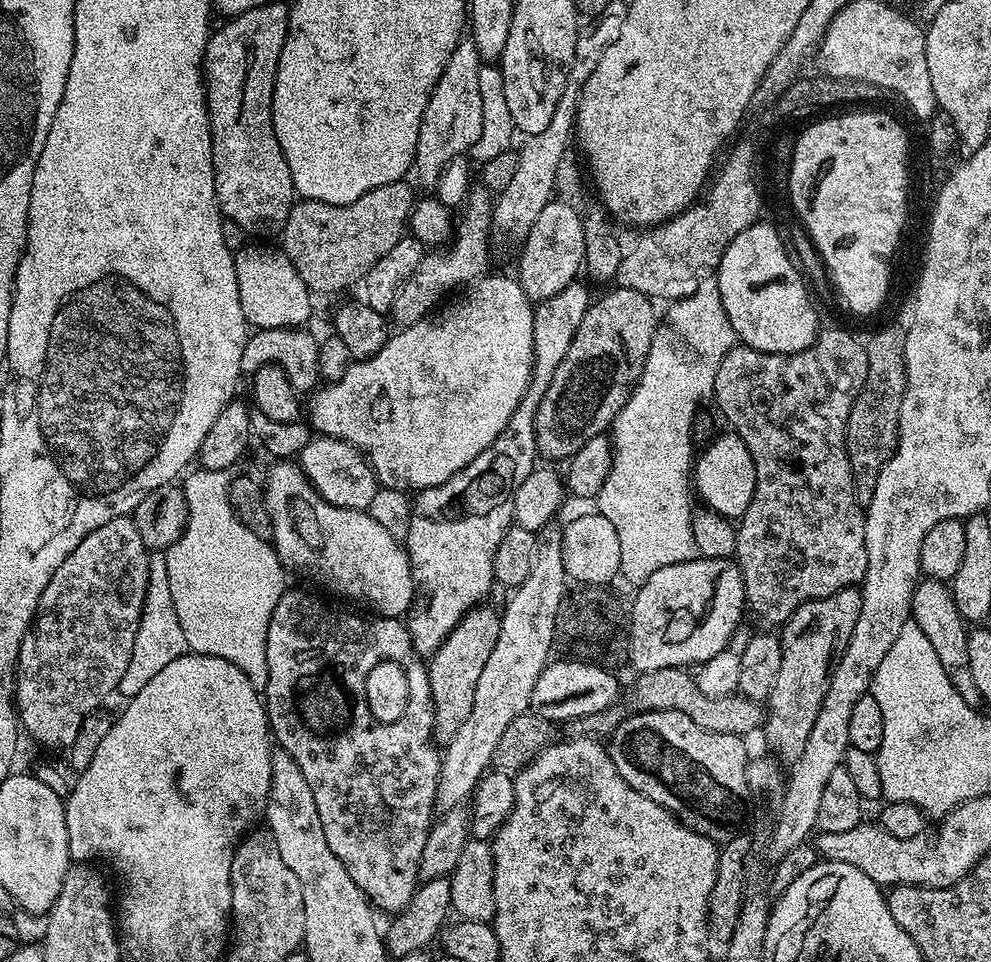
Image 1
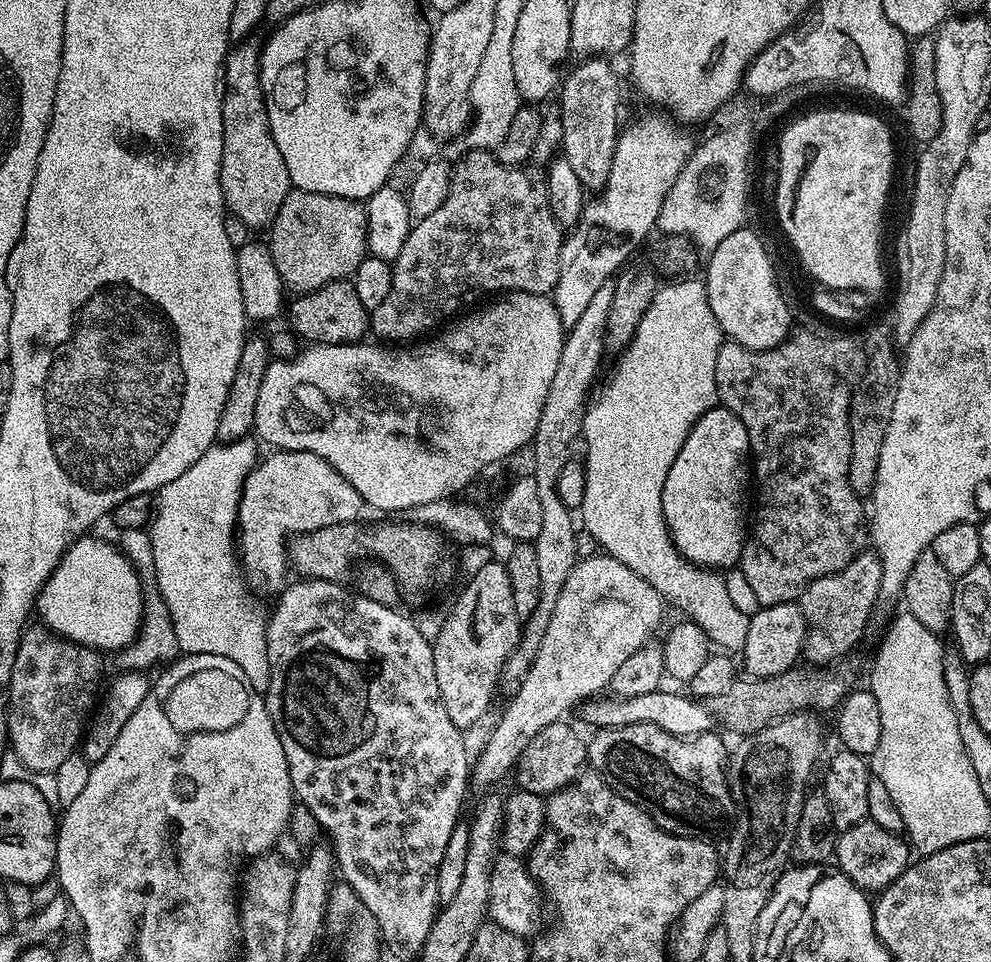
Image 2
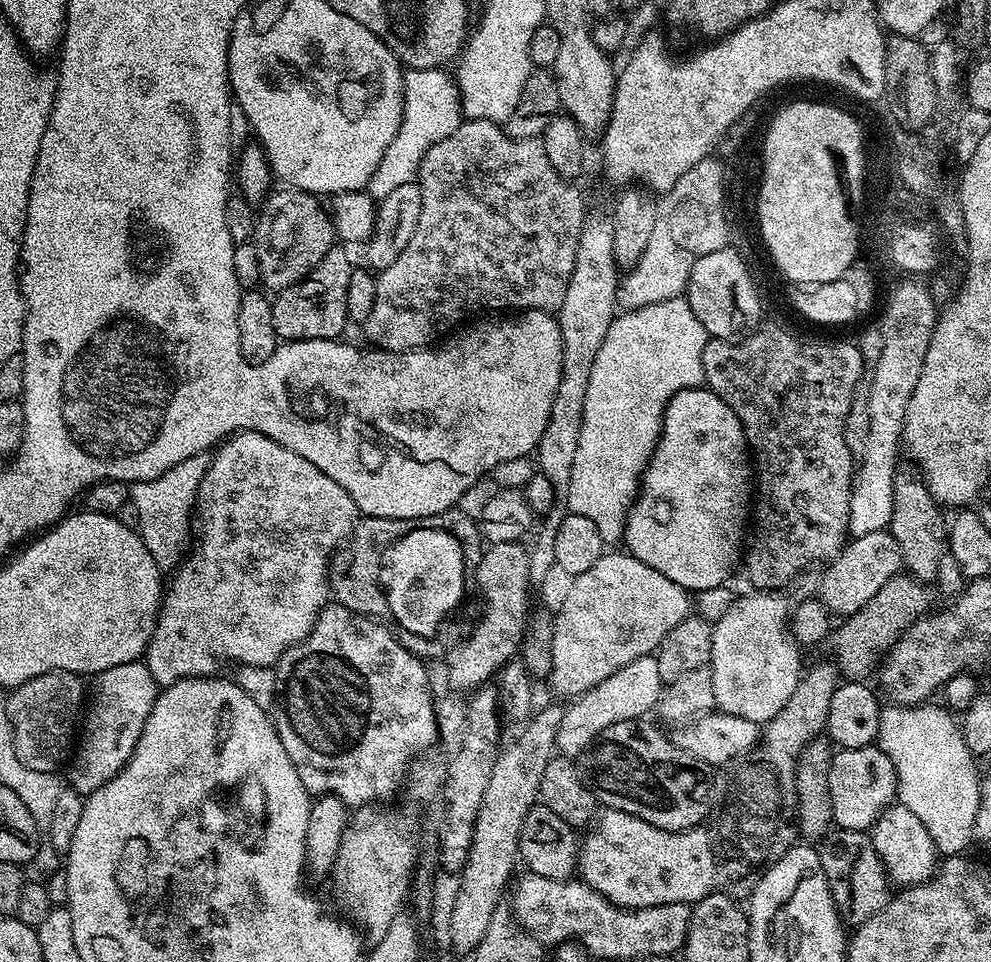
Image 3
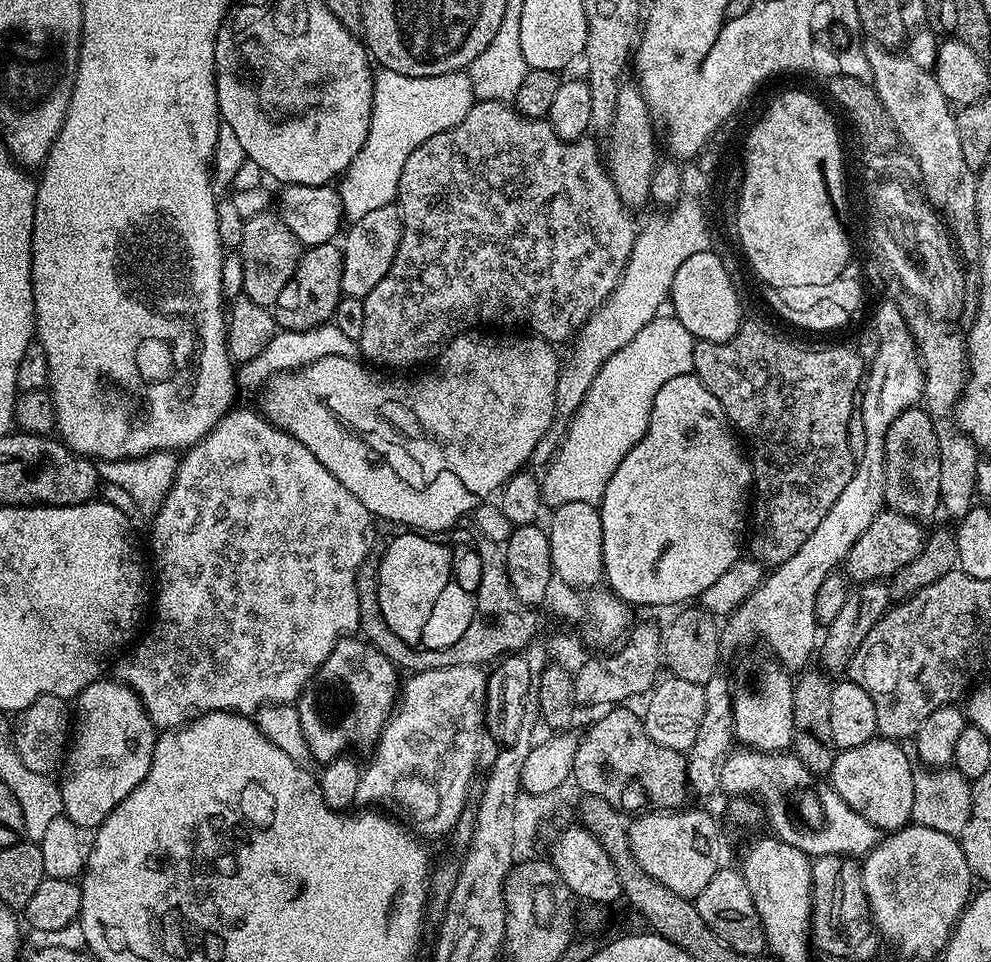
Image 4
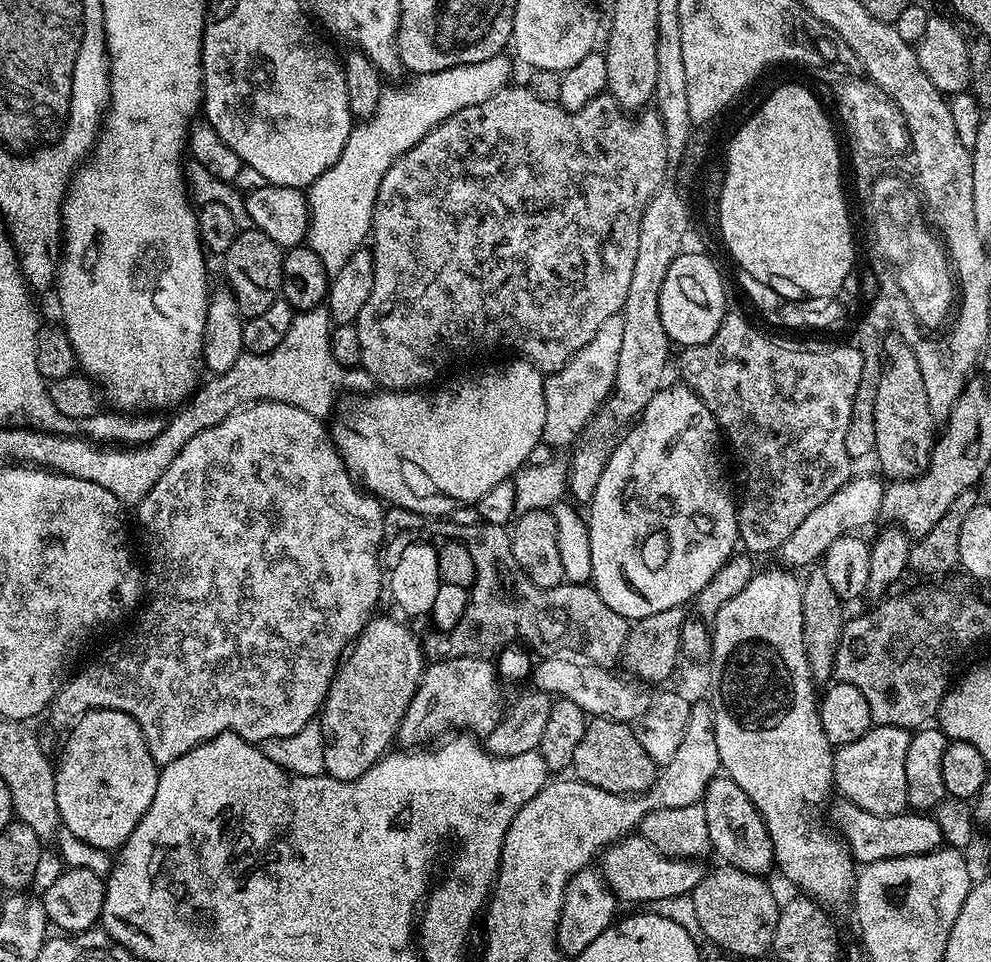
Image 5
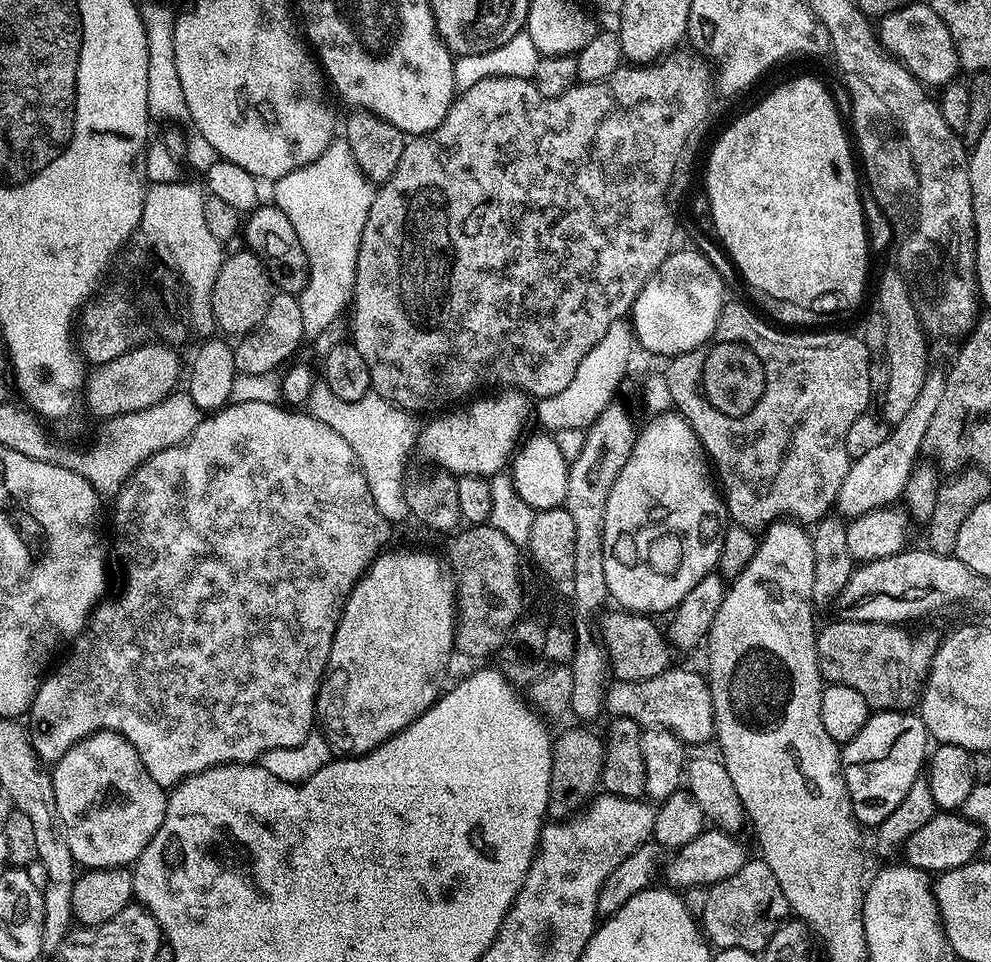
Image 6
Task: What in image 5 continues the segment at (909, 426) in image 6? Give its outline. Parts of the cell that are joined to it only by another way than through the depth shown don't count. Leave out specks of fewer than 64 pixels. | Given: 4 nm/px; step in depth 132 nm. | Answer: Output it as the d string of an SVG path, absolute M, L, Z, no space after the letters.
M856 474L838 490L834 490L834 494L830 494L830 498L826 498L826 502L822 502L822 506L817 506L798 525L798 530L794 530L794 534L790 538L786 538L786 542L780 544L778 549L779 563L792 570L801 570L800 568L804 567L807 569L809 566L823 561L824 552L835 540L849 534L859 533L864 530L860 528L878 520L886 484L879 475L876 476Z

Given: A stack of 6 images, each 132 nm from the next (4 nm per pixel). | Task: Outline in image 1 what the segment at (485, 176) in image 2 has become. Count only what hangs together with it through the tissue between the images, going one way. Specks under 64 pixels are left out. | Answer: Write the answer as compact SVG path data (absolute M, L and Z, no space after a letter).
M473 191L463 207L459 209L454 231L446 246L425 251L418 270L414 270L412 277L401 286L398 298L394 298L394 306L390 313L393 325L409 328L414 322L423 320L425 316L429 315L445 299L443 296L447 292L452 292L455 288L460 287L463 289L489 271L488 263L492 260L494 236L492 227L493 201L487 191L481 191Z

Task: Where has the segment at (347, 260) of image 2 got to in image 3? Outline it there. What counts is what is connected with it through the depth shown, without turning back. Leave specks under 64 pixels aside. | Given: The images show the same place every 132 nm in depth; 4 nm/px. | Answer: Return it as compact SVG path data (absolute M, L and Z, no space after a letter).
M291 186L281 189L281 192L273 191L259 205L254 237L260 267L259 283L271 290L289 288L303 280L334 247L332 218L325 209L324 212L320 209L316 201L319 199L311 192L302 192Z

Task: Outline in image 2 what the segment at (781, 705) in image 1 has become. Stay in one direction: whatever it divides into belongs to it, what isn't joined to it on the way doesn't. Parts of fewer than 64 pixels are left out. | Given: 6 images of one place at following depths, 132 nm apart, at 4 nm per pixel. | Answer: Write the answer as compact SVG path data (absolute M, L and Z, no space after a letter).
M875 551L859 552L841 572L818 578L806 586L798 601L806 618L808 633L804 639L803 659L812 666L832 666L864 636L864 627L872 616L872 607L880 600L882 562Z

